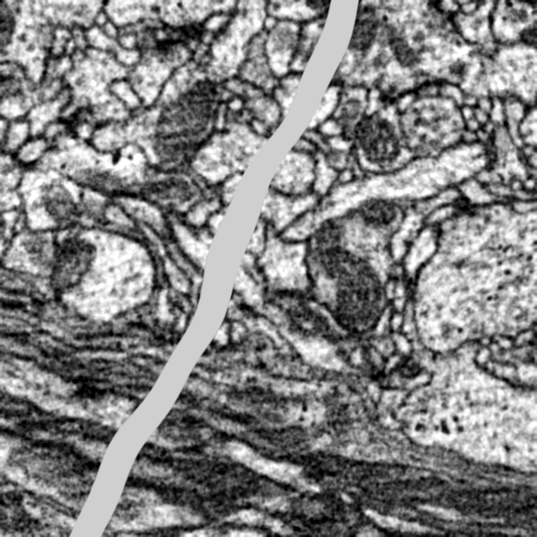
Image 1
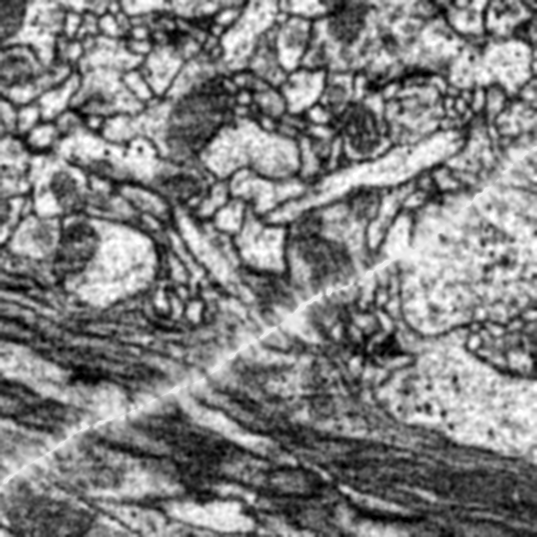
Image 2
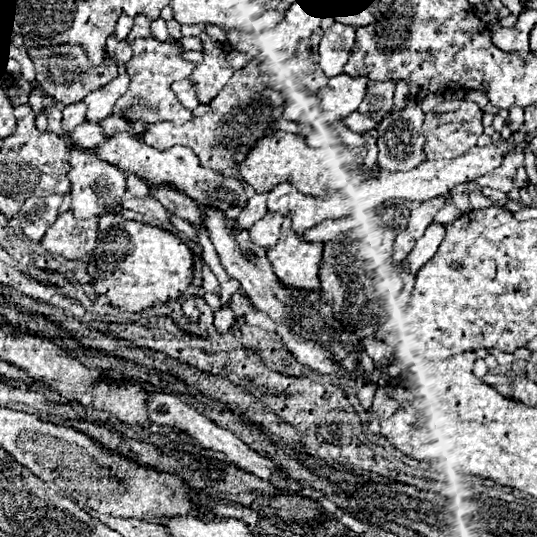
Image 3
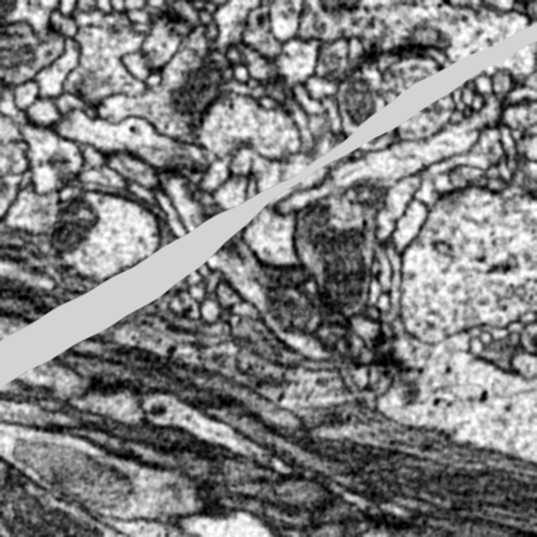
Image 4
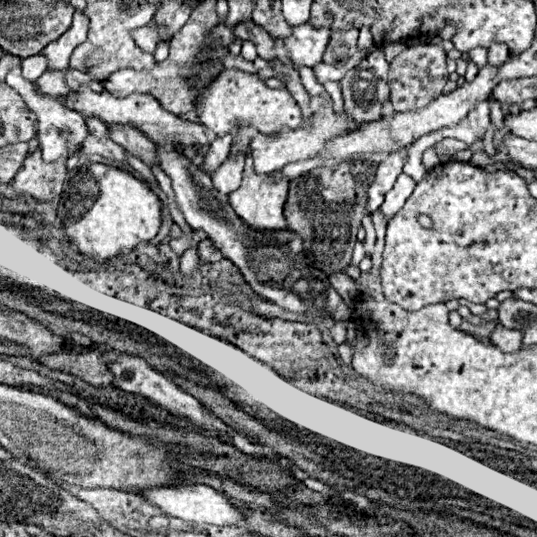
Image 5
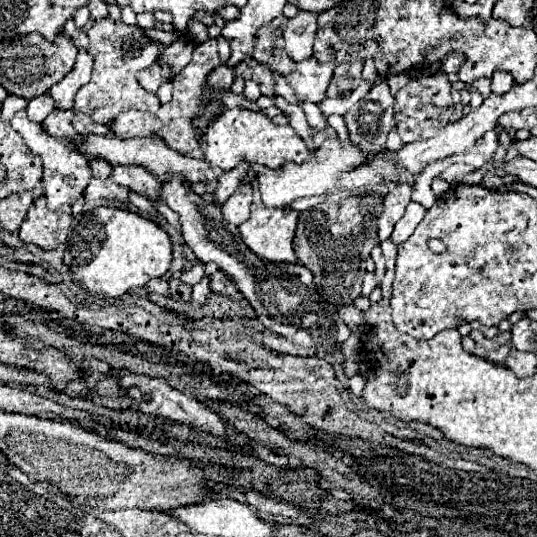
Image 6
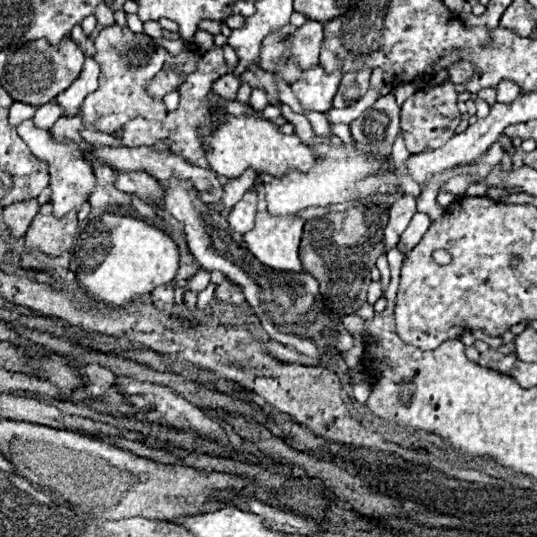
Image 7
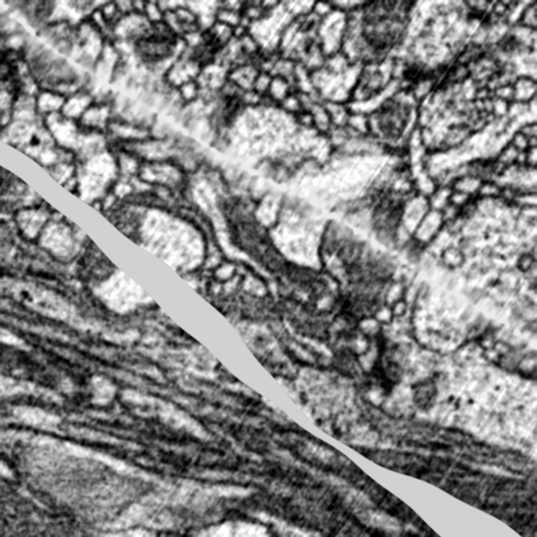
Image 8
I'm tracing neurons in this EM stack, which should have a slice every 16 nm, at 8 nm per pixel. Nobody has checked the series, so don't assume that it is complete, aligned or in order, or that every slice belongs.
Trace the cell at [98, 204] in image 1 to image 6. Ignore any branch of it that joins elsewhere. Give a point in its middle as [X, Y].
[100, 170]

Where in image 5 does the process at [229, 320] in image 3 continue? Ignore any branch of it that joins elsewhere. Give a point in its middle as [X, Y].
[190, 259]

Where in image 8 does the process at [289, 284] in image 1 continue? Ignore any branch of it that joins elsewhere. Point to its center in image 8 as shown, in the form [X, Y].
[298, 237]

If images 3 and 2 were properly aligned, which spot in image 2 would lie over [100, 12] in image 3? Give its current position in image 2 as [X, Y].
[47, 10]

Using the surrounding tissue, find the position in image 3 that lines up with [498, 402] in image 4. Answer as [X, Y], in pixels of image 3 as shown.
[497, 427]

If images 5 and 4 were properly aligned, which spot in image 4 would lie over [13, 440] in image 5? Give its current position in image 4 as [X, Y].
[45, 477]

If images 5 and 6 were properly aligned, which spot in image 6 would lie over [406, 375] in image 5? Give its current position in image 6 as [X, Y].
[419, 407]

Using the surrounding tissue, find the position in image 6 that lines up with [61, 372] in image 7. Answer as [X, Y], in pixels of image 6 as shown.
[57, 364]

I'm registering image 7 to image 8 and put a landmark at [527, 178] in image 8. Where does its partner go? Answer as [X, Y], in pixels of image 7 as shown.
[512, 177]

